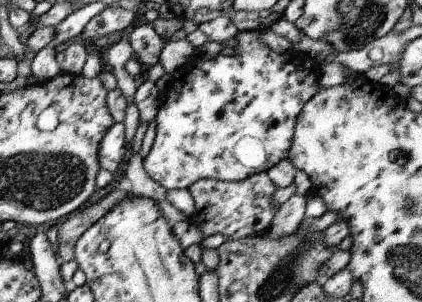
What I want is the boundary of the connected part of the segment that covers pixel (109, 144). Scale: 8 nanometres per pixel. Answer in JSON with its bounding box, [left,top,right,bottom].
[100,123,127,173]

